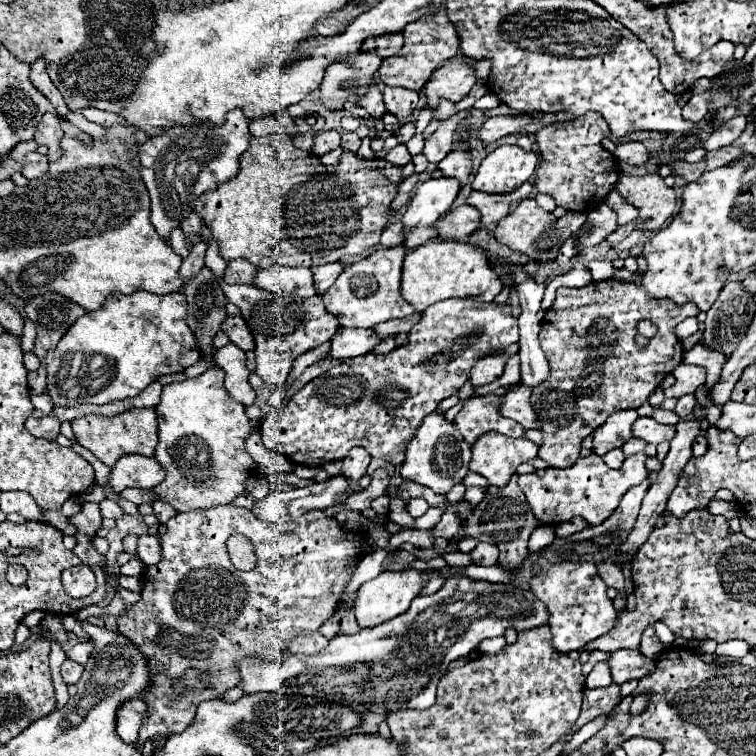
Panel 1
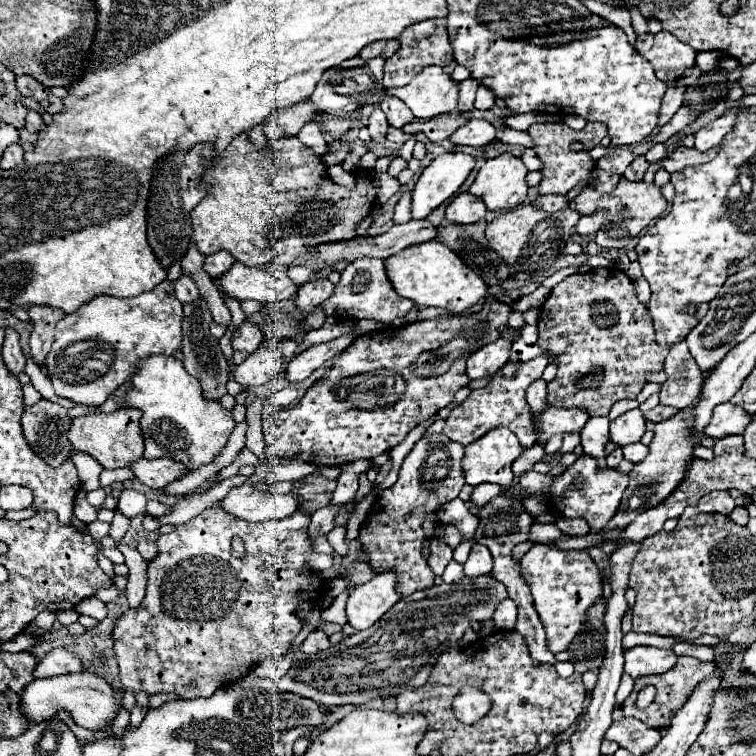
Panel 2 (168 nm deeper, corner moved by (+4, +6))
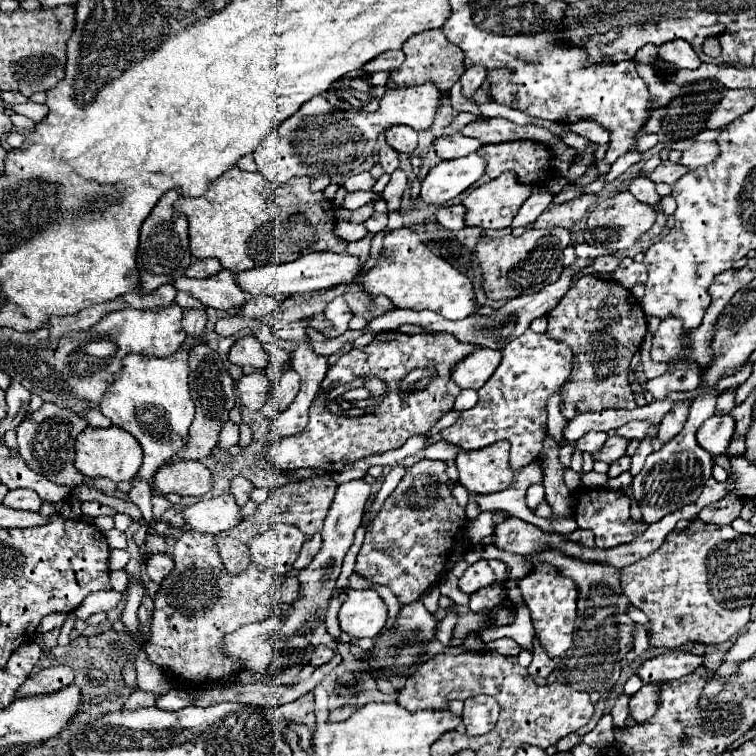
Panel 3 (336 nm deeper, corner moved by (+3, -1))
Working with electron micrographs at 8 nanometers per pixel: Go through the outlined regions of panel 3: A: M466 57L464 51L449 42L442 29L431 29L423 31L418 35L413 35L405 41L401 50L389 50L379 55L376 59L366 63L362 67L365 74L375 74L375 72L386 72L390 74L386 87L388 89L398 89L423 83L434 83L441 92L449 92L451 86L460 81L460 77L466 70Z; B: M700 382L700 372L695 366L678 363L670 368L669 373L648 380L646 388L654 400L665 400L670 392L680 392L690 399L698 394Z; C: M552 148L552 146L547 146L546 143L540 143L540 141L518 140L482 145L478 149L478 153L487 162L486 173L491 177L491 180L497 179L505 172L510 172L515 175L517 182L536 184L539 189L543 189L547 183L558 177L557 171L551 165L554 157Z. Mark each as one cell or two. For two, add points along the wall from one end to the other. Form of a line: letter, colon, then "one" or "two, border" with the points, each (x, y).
A: two, border (401, 49), (404, 54), (402, 63), (390, 74)
B: one
C: one

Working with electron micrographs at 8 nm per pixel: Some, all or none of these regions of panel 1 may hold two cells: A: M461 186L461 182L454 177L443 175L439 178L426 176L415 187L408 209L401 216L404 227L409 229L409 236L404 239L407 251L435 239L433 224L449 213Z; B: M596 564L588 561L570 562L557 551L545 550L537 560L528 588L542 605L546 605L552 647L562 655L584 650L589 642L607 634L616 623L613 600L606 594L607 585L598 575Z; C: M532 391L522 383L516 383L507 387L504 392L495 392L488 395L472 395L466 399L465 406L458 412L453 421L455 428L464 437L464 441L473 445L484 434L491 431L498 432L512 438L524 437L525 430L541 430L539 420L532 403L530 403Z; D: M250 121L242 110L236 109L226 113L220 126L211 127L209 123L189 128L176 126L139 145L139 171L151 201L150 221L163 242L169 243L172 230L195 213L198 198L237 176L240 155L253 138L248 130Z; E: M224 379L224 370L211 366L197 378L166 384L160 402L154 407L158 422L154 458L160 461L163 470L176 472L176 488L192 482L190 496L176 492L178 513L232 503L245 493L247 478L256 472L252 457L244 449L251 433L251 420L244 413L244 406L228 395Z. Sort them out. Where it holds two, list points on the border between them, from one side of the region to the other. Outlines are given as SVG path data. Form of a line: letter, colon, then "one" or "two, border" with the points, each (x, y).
A: one
B: one
C: two, border (502, 392), (500, 411), (506, 417), (515, 419), (525, 429)
D: one
E: one

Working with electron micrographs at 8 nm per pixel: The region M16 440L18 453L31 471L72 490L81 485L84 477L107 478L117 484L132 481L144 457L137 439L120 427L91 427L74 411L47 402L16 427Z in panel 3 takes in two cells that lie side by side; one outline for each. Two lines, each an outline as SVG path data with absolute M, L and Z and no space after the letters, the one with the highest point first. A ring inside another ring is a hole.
M44 402L38 411L33 411L16 427L18 453L31 471L49 479L55 485L73 490L79 487L84 479L84 475L73 466L75 440L89 426L89 423L74 411Z
M87 427L75 440L75 460L73 466L84 477L107 478L115 483L132 481L141 468L143 462L143 450L133 435L120 427L109 428Z

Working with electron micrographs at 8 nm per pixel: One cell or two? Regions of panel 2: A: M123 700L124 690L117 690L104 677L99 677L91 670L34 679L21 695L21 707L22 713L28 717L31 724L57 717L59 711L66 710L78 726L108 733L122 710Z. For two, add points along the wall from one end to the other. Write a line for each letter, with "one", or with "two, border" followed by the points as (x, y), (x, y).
A: one

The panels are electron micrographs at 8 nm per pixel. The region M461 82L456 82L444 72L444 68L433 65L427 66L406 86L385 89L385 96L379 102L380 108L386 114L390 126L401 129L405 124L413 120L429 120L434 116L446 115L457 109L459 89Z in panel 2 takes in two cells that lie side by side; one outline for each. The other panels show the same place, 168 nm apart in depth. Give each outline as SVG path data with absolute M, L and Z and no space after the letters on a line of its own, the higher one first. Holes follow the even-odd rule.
M427 66L406 86L385 89L385 95L398 97L418 120L433 119L457 109L461 82L456 82L444 68Z
M385 95L379 102L379 106L386 114L389 125L394 128L401 129L405 124L415 120L410 108L407 108L407 105L398 97Z

